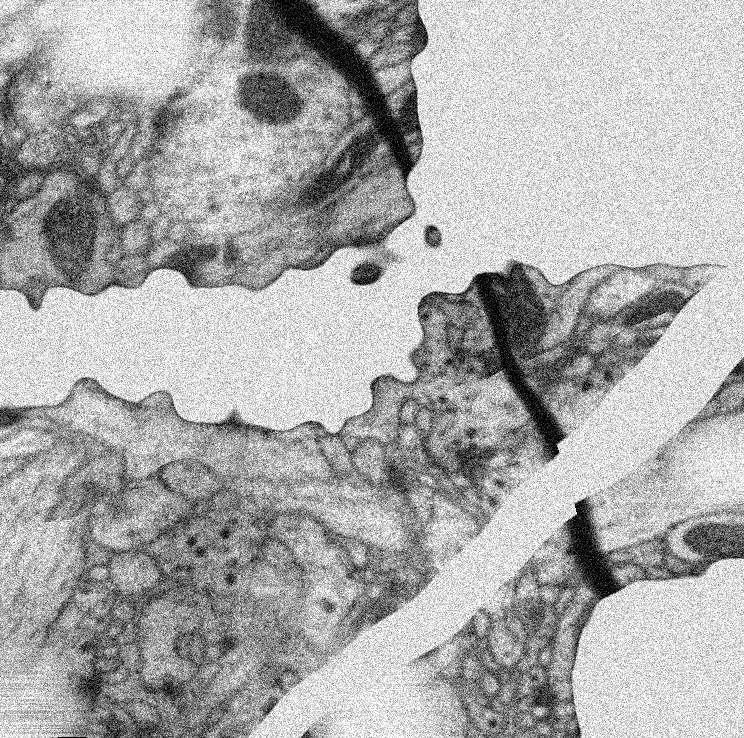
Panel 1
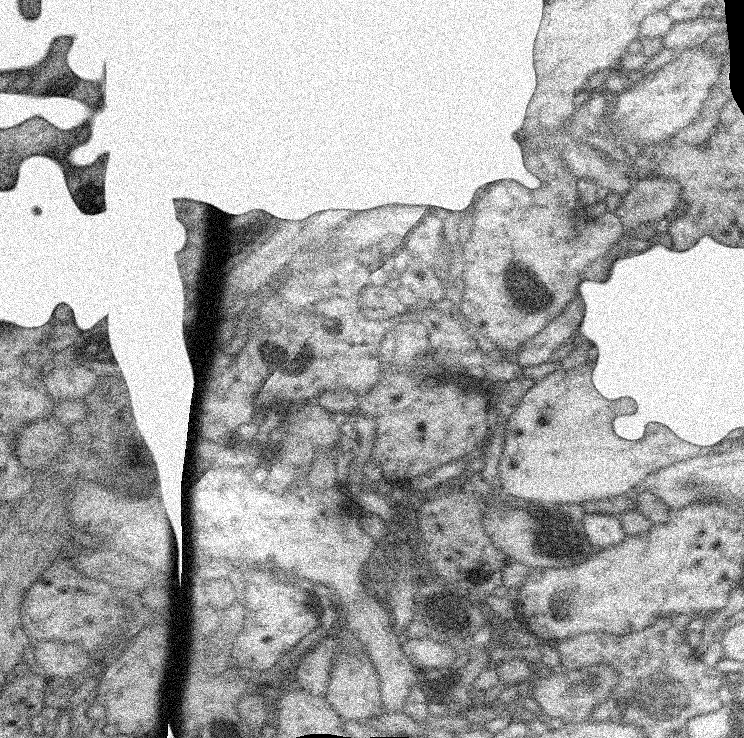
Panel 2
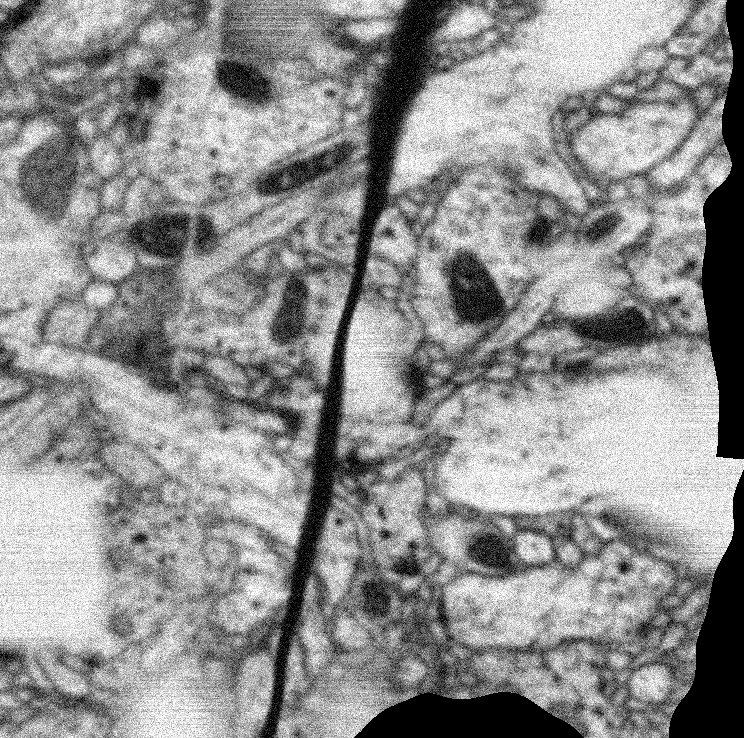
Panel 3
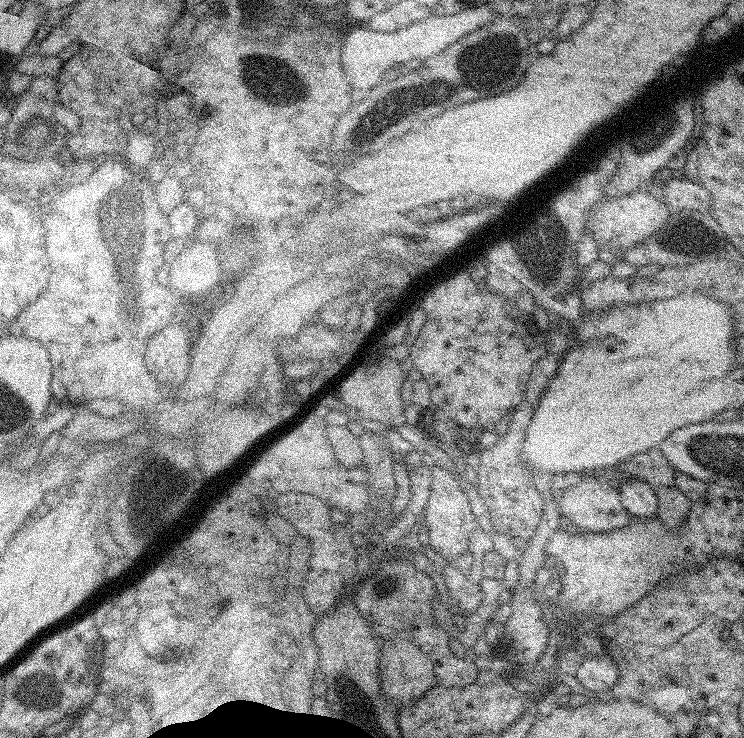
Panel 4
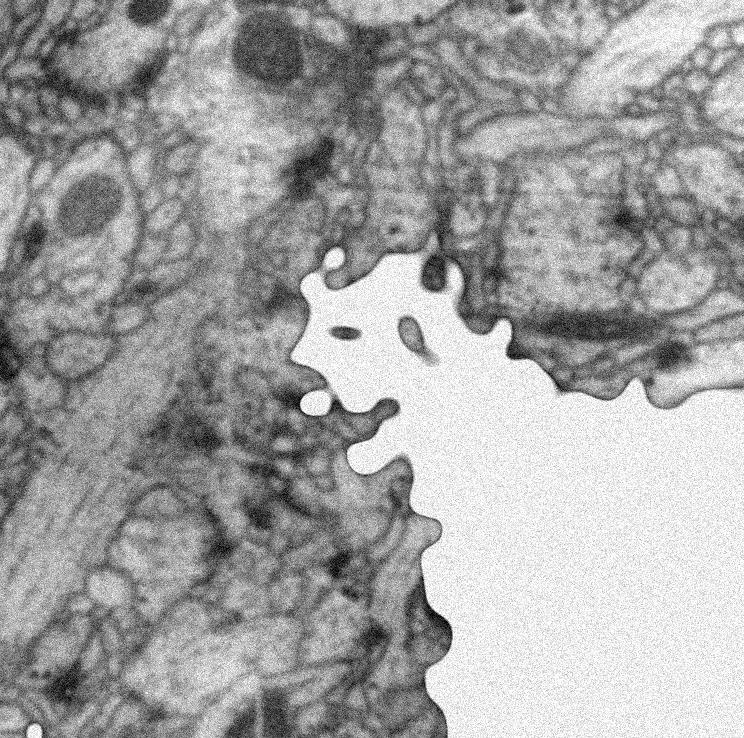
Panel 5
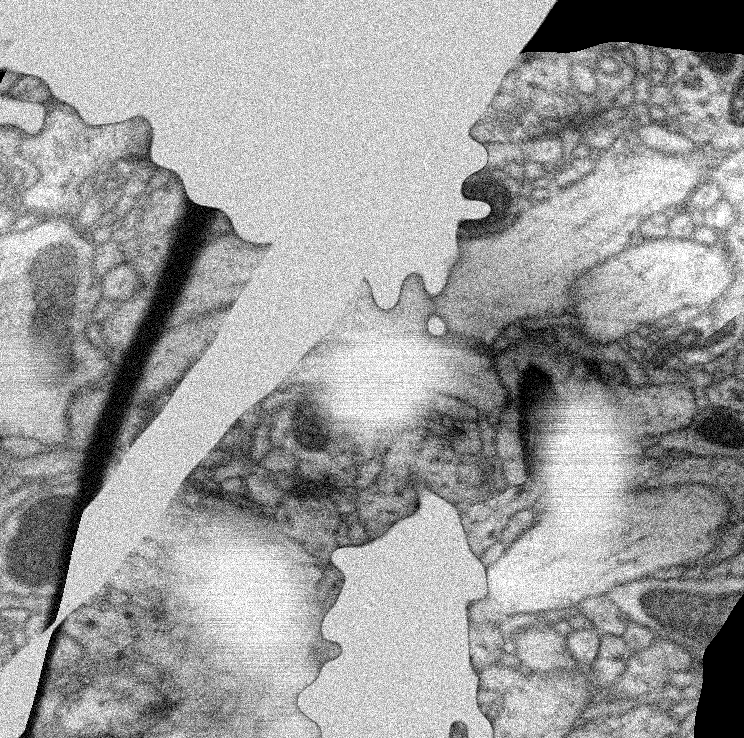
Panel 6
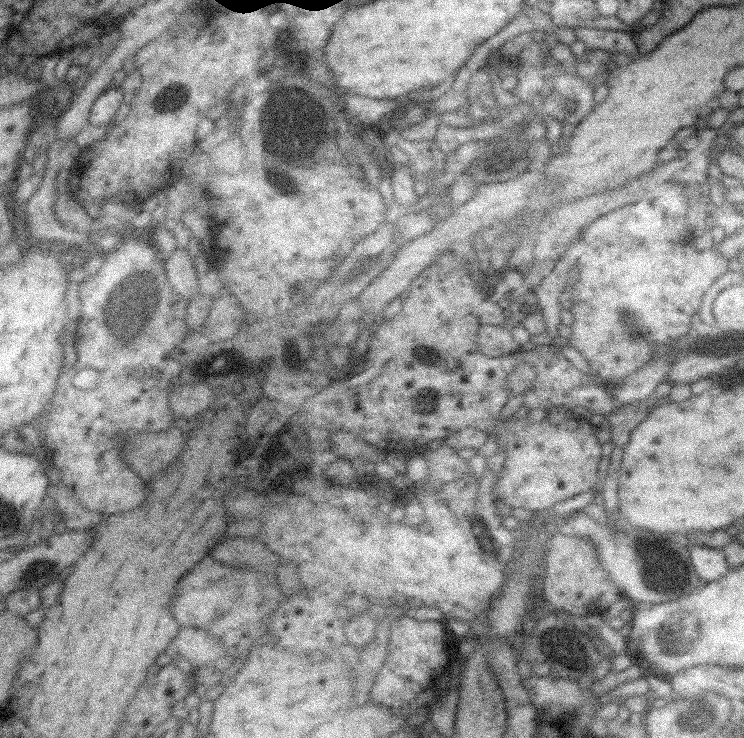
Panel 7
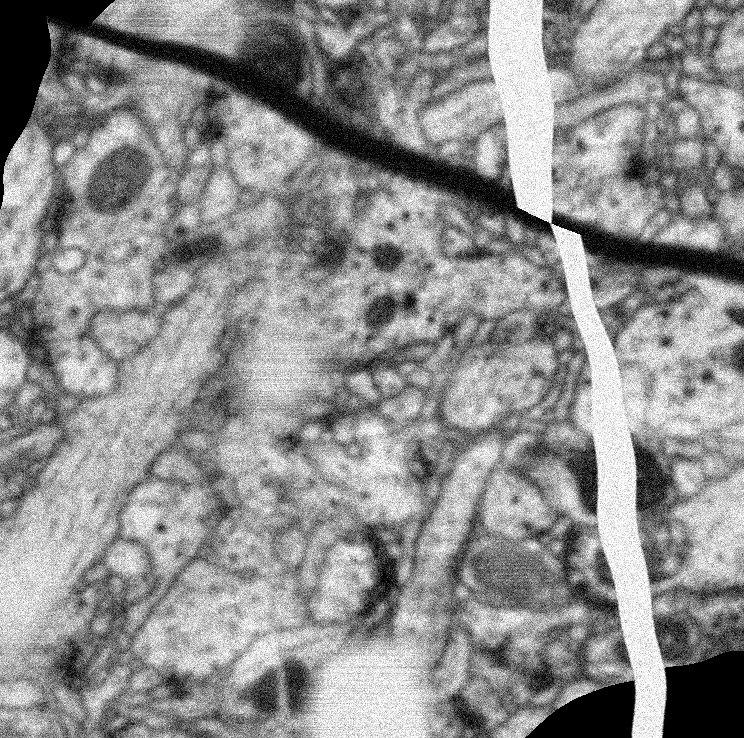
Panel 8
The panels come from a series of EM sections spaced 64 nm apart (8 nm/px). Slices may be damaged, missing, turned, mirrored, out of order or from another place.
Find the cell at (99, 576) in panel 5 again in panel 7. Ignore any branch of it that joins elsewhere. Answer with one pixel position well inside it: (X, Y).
(198, 647)

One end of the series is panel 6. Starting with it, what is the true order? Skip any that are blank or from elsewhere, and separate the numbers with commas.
6, 4, 1, 3, 2, 7, 8, 5

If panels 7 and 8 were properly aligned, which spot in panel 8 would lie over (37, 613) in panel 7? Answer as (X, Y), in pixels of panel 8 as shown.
(14, 502)

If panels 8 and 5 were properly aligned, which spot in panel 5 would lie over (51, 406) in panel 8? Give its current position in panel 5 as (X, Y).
(33, 439)

